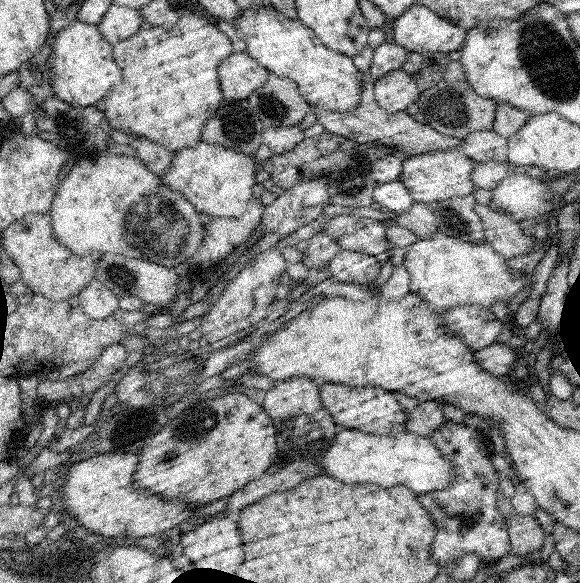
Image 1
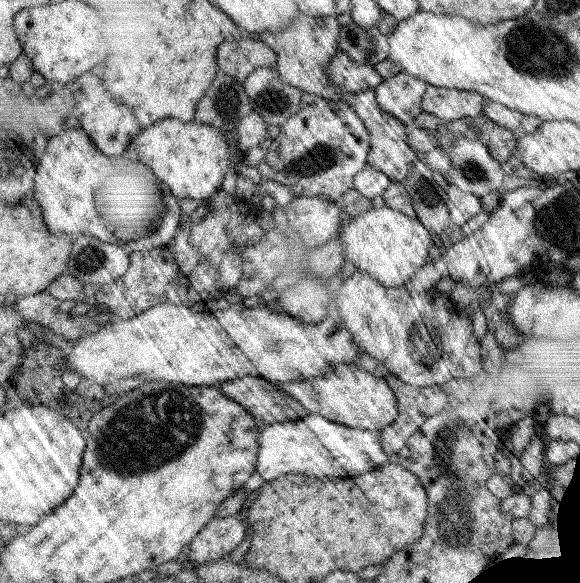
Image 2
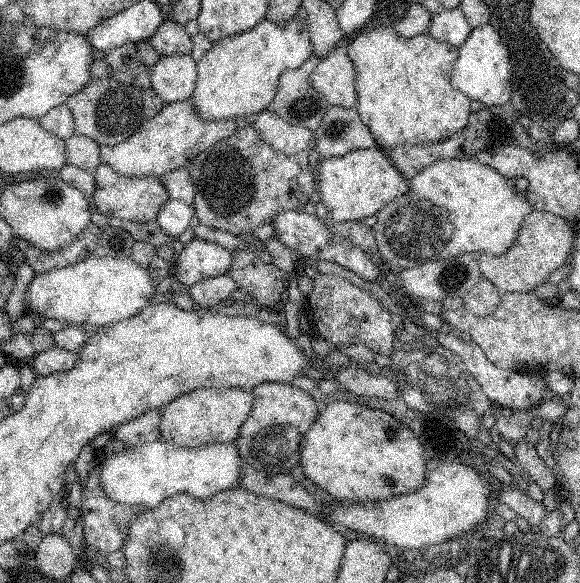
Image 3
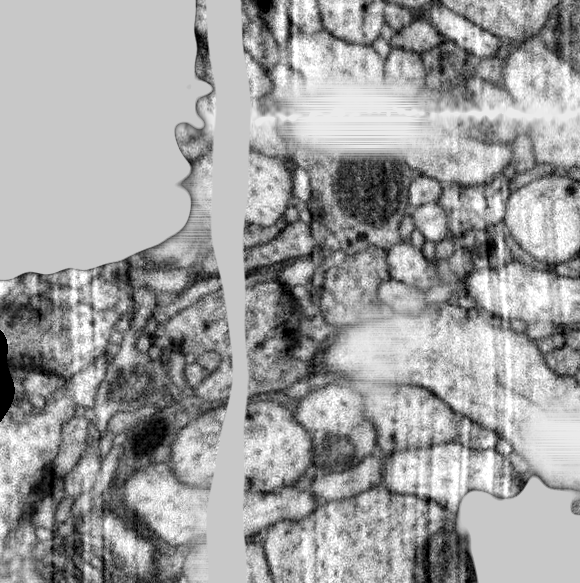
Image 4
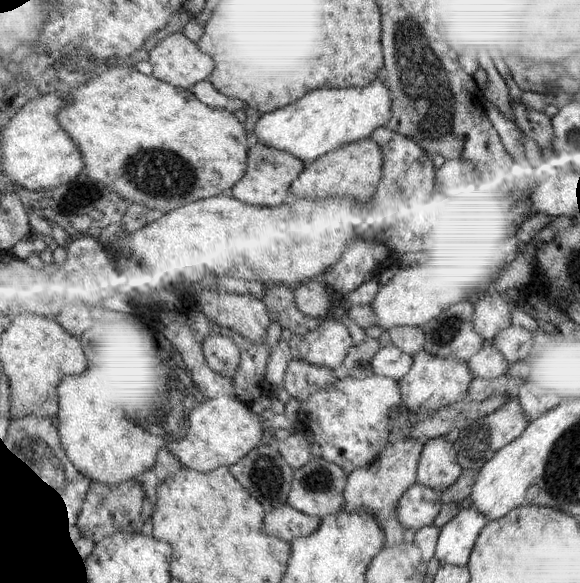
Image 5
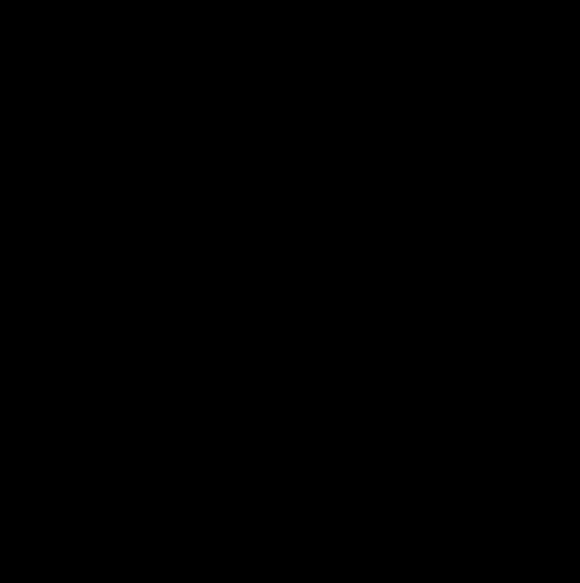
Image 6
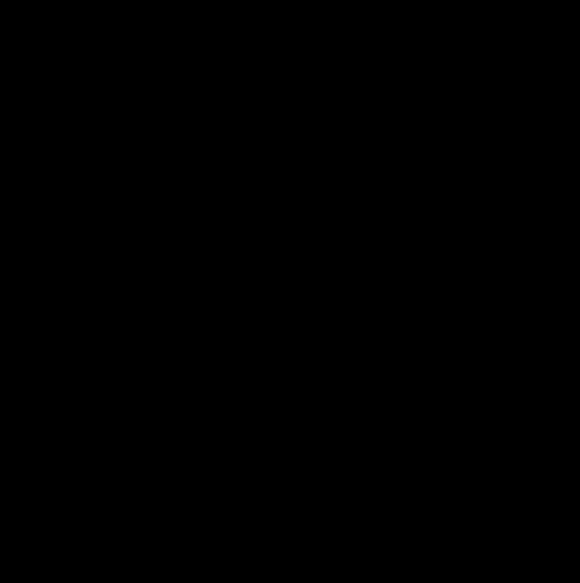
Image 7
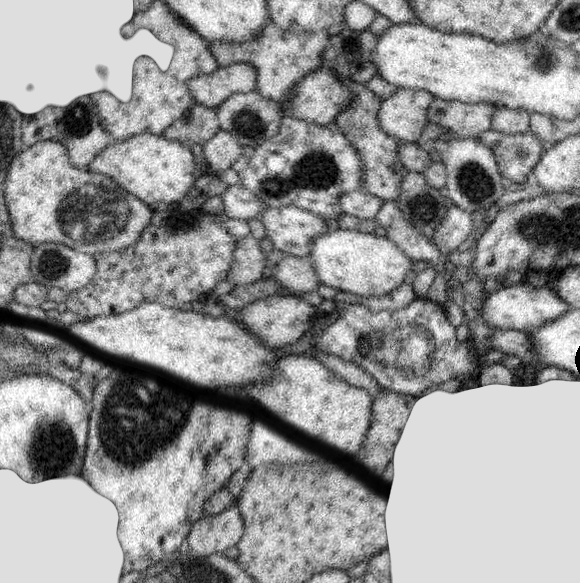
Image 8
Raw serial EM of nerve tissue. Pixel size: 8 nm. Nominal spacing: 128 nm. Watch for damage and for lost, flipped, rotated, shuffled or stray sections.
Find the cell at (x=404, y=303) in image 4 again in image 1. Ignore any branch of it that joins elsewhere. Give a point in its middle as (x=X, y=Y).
(x=350, y=266)

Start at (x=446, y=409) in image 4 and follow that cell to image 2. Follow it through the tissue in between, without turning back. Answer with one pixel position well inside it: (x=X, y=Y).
(x=362, y=403)

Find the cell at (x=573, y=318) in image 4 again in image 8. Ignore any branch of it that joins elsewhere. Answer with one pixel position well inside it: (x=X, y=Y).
(x=356, y=263)

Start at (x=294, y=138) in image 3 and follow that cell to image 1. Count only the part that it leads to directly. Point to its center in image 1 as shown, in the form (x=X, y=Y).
(x=280, y=140)

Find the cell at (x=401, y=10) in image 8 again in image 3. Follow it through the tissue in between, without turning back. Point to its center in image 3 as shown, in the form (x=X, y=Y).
(x=137, y=24)

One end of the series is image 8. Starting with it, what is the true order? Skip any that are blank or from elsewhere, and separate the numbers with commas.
8, 2, 5, 1, 3, 4

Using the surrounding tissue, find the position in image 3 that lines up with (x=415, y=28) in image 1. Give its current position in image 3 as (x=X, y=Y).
(x=148, y=15)

